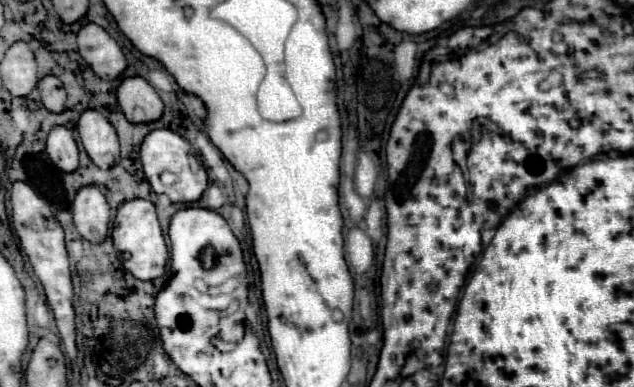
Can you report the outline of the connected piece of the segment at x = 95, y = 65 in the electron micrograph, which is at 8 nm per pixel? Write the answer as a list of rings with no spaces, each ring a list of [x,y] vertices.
[[[97,24],[83,26],[77,34],[77,44],[79,44],[79,54],[99,78],[115,80],[117,74],[103,74],[103,72],[121,74],[127,68],[127,60],[119,44]]]

